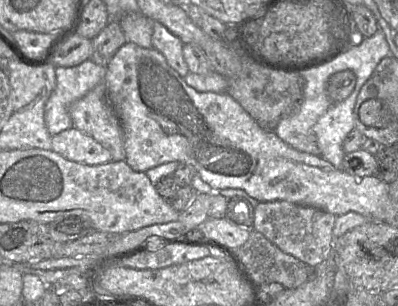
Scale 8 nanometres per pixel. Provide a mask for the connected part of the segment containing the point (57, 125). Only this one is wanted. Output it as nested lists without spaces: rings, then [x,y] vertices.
[[[91,59],[73,67],[55,67],[56,86],[44,108],[44,120],[51,136],[73,127],[70,105],[104,81],[105,73],[106,67]]]

